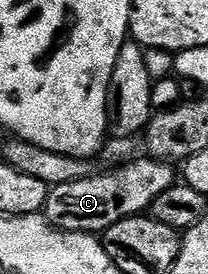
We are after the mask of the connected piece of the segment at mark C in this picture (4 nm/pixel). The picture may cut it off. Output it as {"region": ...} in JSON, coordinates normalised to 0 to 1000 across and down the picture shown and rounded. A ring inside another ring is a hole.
{"region":[[[649,580],[558,624],[514,624],[500,639],[442,635],[389,661],[274,675],[226,701],[216,796],[250,828],[293,843],[409,843],[490,850],[519,843],[563,807],[630,785],[683,785],[793,704],[793,690],[846,679],[851,624],[817,591],[774,580]]]}

